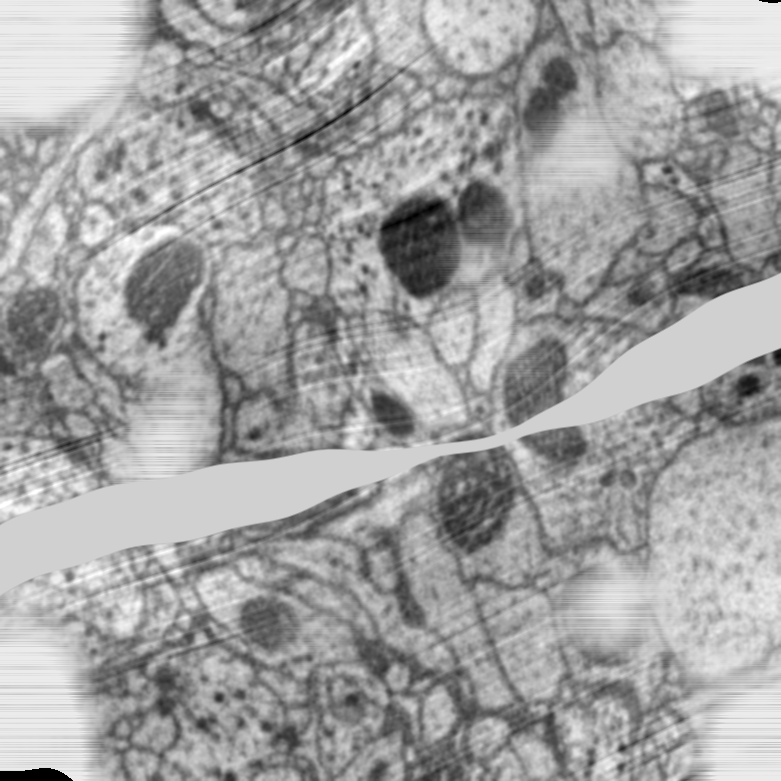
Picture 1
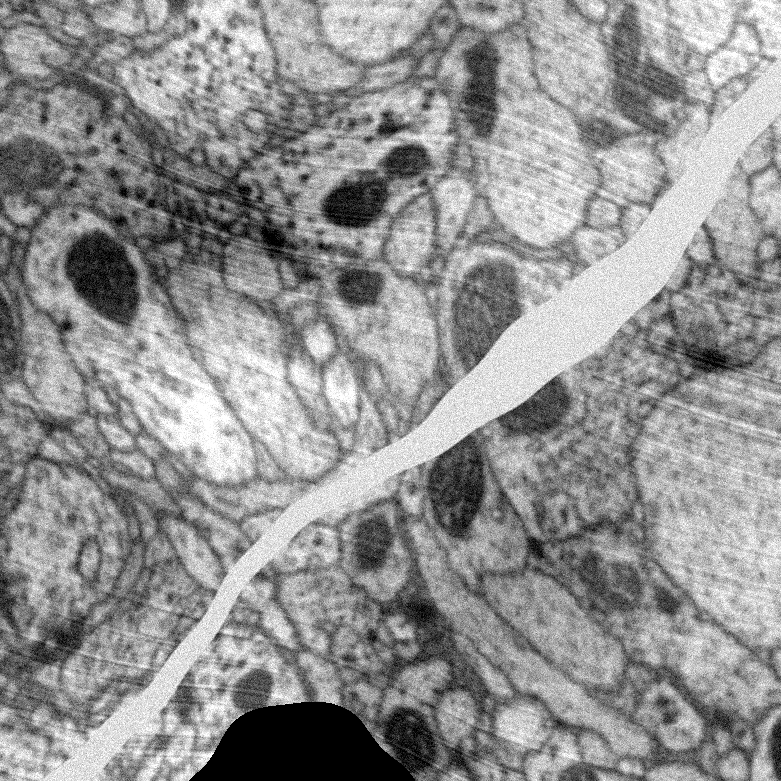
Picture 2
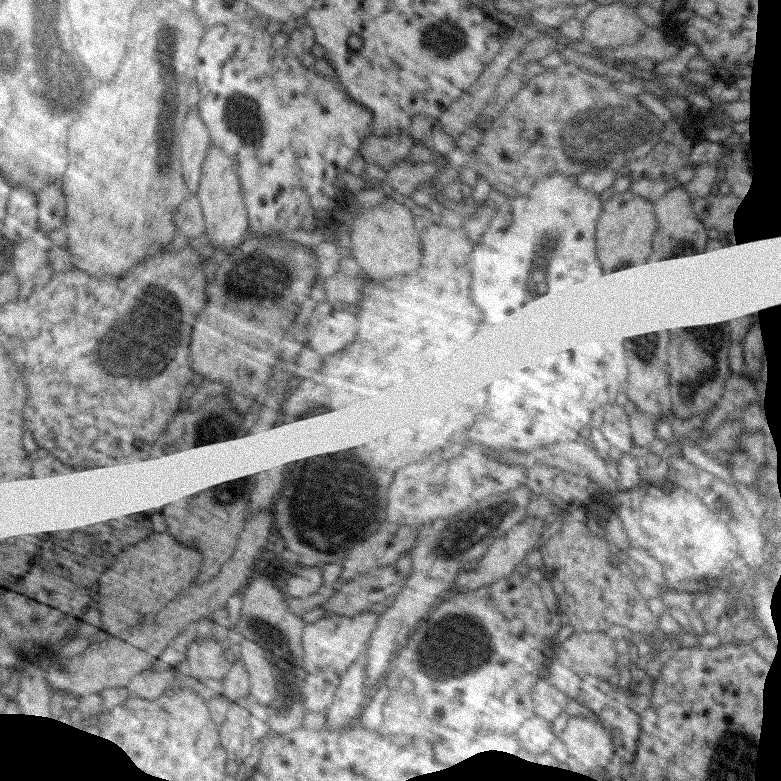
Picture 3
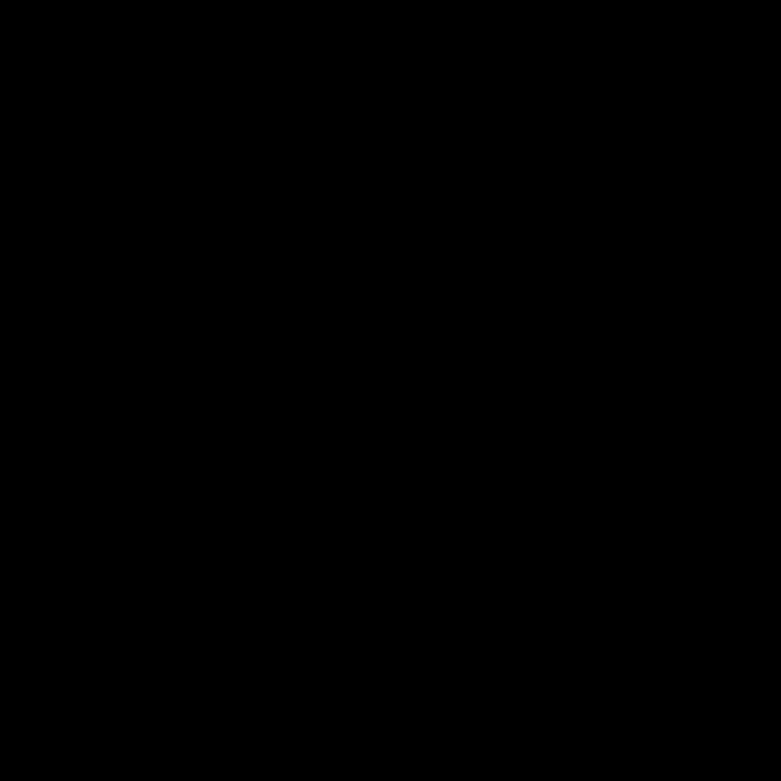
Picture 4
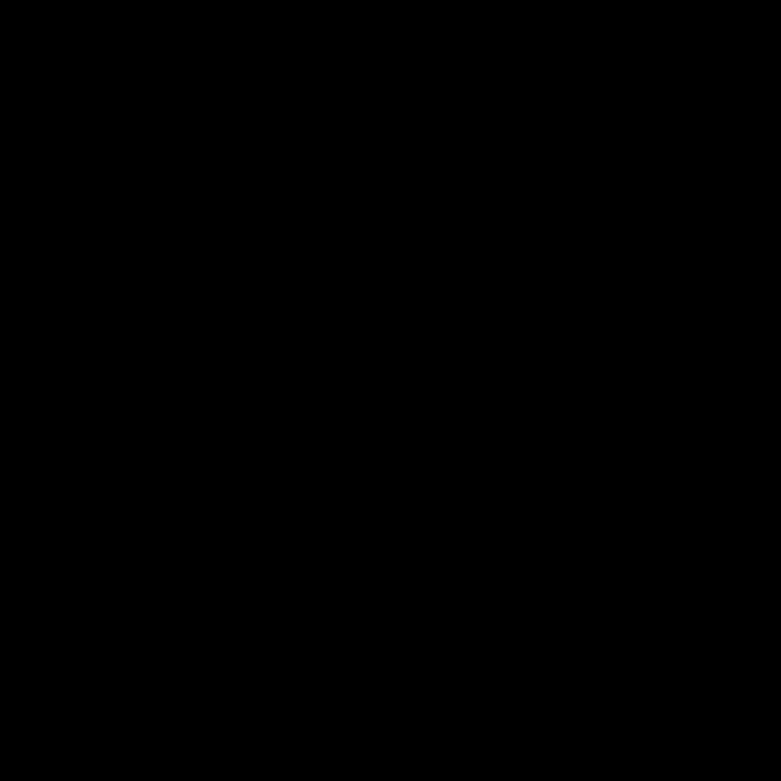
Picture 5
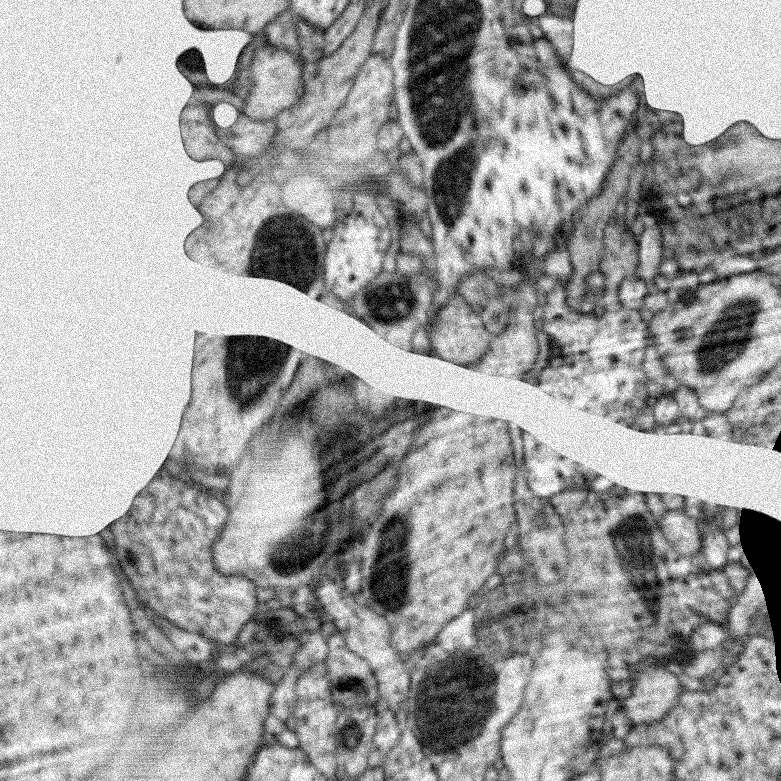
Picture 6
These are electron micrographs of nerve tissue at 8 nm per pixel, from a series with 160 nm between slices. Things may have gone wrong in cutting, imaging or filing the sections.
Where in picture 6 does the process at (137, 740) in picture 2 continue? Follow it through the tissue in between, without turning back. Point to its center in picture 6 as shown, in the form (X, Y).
(659, 690)

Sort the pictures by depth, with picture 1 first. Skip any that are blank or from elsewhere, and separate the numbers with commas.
1, 2, 3, 6

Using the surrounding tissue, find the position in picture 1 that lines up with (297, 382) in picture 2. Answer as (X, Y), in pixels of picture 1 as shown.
(310, 376)

